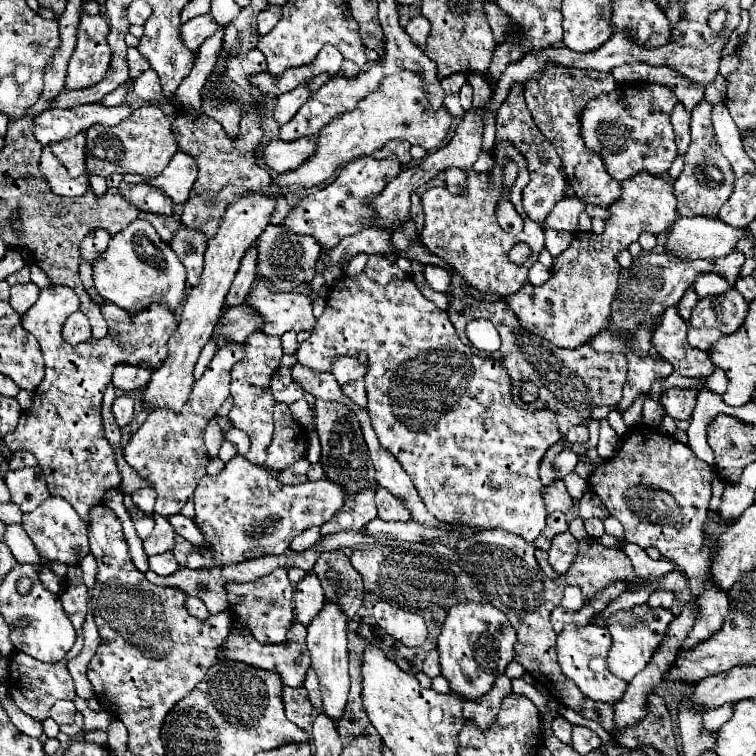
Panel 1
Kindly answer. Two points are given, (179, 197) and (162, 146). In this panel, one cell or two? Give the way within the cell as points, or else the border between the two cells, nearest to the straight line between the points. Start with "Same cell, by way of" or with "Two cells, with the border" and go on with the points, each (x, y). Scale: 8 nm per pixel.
Two cells, with the border (149, 182), (165, 169), (173, 155), (180, 150)

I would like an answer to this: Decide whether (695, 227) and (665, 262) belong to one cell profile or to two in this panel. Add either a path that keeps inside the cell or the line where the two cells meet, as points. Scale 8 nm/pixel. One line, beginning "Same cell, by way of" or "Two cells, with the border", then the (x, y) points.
Two cells, with the border (664, 250), (672, 252), (677, 258), (686, 260), (718, 259), (726, 257), (736, 250)

